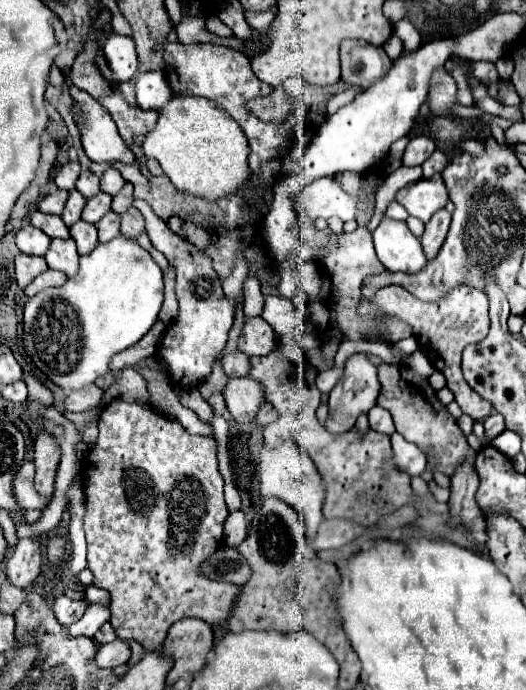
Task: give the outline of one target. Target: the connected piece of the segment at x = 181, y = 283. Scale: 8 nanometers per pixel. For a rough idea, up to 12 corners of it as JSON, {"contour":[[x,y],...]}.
{"contour":[[135,198],[153,246],[177,270],[177,320],[143,366],[201,382],[239,302],[213,260]]}

